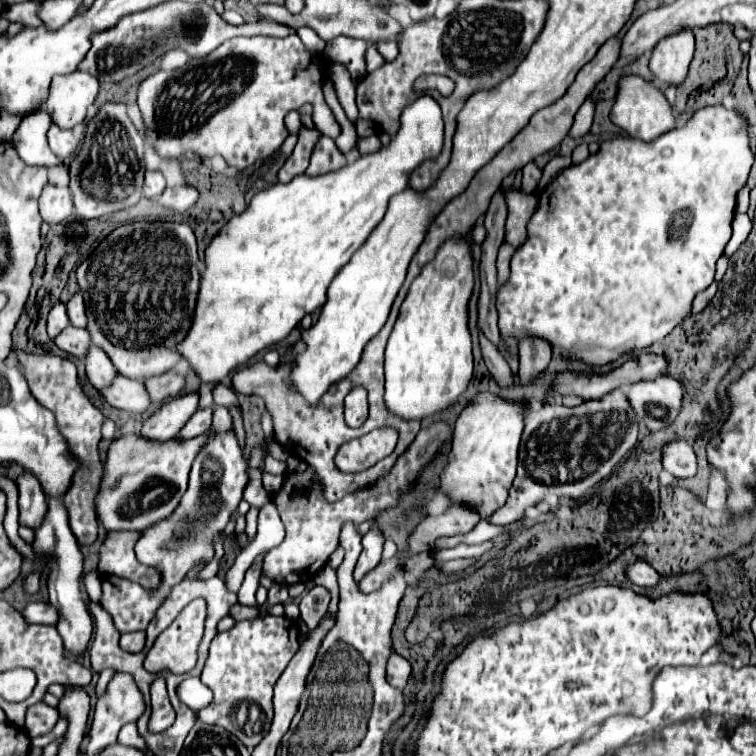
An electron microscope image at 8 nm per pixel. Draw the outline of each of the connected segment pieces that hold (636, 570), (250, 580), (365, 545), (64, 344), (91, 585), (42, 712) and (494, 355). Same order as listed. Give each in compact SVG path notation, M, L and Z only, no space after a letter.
M636 560L634 564L628 564L624 568L624 576L636 584L636 586L644 586L644 588L652 588L658 584L660 580L660 574L644 560Z
M262 552L254 562L252 566L246 570L246 576L244 576L244 582L242 582L242 588L238 590L238 604L242 606L250 606L250 608L260 608L258 602L256 602L256 588L258 588L258 578L262 574L262 562L264 562L264 556L266 552Z
M372 526L364 536L362 536L362 552L358 556L358 564L354 568L354 580L358 582L366 572L378 566L380 556L382 556L382 546L384 546L384 532L378 526Z
M66 326L56 338L54 344L64 350L66 354L72 354L76 358L84 358L84 352L90 346L90 336L86 328L76 328L76 326Z
M92 570L92 572L88 572L86 576L84 576L84 588L86 588L86 592L88 592L88 596L94 600L94 602L98 602L100 600L100 574L96 572L96 570Z
M39 702L30 706L30 710L26 710L26 732L30 738L42 736L46 732L50 732L54 728L54 724L58 722L58 710L47 705L45 702Z
M480 334L480 344L482 344L482 356L484 356L484 362L488 366L488 370L494 374L496 382L500 386L510 386L512 384L512 370L508 366L508 362L504 360L504 356L498 352L498 348Z

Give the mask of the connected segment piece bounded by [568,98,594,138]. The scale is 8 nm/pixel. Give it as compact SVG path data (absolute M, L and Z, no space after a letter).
M588 98L588 100L582 104L582 108L576 112L574 124L572 124L568 136L572 136L572 138L582 138L582 136L590 130L590 126L592 126L592 116L594 116L594 102Z

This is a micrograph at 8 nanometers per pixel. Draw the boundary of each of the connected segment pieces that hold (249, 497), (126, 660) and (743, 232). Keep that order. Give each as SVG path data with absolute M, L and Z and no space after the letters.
M250 468L248 470L248 474L250 474L250 484L246 486L246 490L244 490L244 500L250 504L250 506L254 506L254 508L262 508L268 500L270 500L270 496L268 496L268 492L262 488L262 474L260 474L260 470L254 470L254 468Z
M98 626L92 646L88 650L88 656L90 656L92 668L96 672L102 672L104 668L114 668L116 672L128 672L134 676L138 688L142 688L142 684L148 682L148 676L150 676L150 682L154 680L152 674L148 674L142 666L144 650L138 654L120 650L118 638L116 638L116 628L100 628Z
M736 214L736 216L734 216L734 222L732 222L732 230L734 230L734 232L732 232L730 242L728 242L726 248L724 248L724 256L732 256L732 254L740 248L740 244L748 238L750 228L752 228L752 222L750 222L748 214Z

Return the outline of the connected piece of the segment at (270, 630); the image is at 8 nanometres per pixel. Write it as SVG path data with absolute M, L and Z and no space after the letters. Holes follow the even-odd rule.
M256 616L254 620L240 620L230 630L220 632L210 644L210 656L200 676L214 692L214 698L208 706L198 710L198 720L222 726L246 748L254 748L268 734L272 724L274 684L300 648L298 636L298 626L286 616ZM252 706L254 710L260 710L260 714L254 716L254 722L250 718Z

